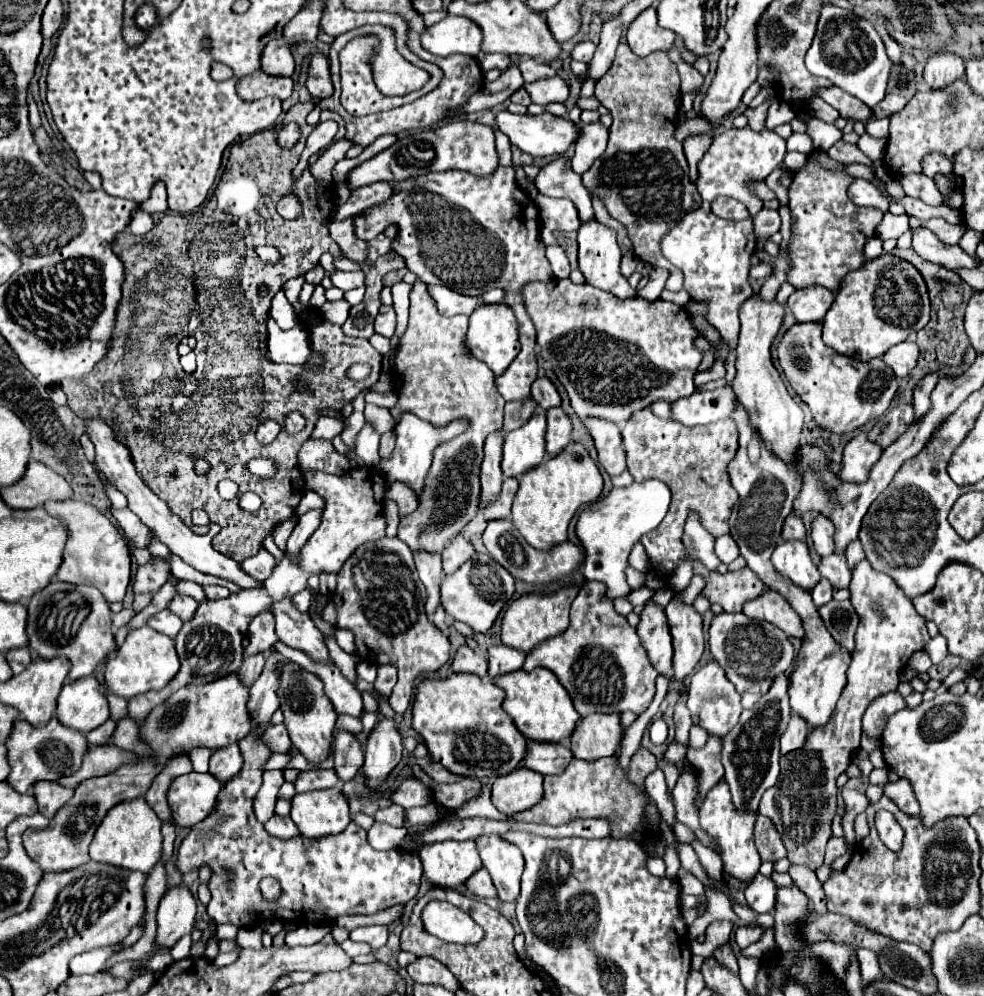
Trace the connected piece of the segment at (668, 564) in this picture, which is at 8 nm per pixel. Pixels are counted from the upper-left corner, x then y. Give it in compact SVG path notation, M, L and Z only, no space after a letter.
M650 409L634 411L632 417L624 423L622 427L622 439L628 455L628 471L632 473L634 479L660 479L668 485L672 493L672 503L670 511L664 517L664 521L652 531L646 533L640 543L646 549L646 555L650 559L650 569L656 573L656 577L664 577L666 587L668 587L668 577L684 563L688 561L688 553L682 543L682 533L684 533L684 521L688 521L688 513L696 513L700 517L700 523L712 533L714 537L728 533L728 513L732 513L732 501L736 501L736 493L732 493L732 485L728 485L728 461L736 455L736 445L738 445L738 429L732 419L724 419L718 423L710 425L680 425L678 421L668 421L656 417Z

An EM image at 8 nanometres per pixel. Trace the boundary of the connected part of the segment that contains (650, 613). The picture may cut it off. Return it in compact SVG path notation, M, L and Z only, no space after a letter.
M652 601L646 603L646 609L640 615L640 623L638 623L638 637L644 643L644 649L652 661L652 667L672 679L674 671L672 671L672 637L668 631L668 621L662 609L658 609Z

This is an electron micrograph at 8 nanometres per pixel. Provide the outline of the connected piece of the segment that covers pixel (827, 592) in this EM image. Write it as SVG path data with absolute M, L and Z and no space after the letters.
M822 579L822 581L812 589L810 595L812 595L816 607L826 605L826 603L832 599L832 585L830 585L830 581L828 581L828 579Z

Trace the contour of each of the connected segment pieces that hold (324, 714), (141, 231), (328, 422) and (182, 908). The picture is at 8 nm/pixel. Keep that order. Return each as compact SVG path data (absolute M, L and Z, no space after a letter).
M284 661L284 665L280 665L280 689L276 693L280 697L280 711L284 713L284 725L292 739L292 747L296 747L308 761L312 761L312 765L322 763L330 753L332 729L338 715L324 695L320 679L306 669L296 669L292 661Z
M136 211L136 213L132 215L132 223L130 223L128 229L130 229L134 235L146 235L152 227L154 227L154 223L152 223L150 213L146 213L146 211Z
M320 417L318 423L316 423L316 427L314 427L314 431L312 431L312 437L314 439L332 441L342 431L344 431L342 419L336 419L336 417Z
M182 885L172 889L160 899L158 915L156 915L156 939L154 943L160 947L174 947L178 939L190 935L194 931L194 915L196 915L196 899Z

